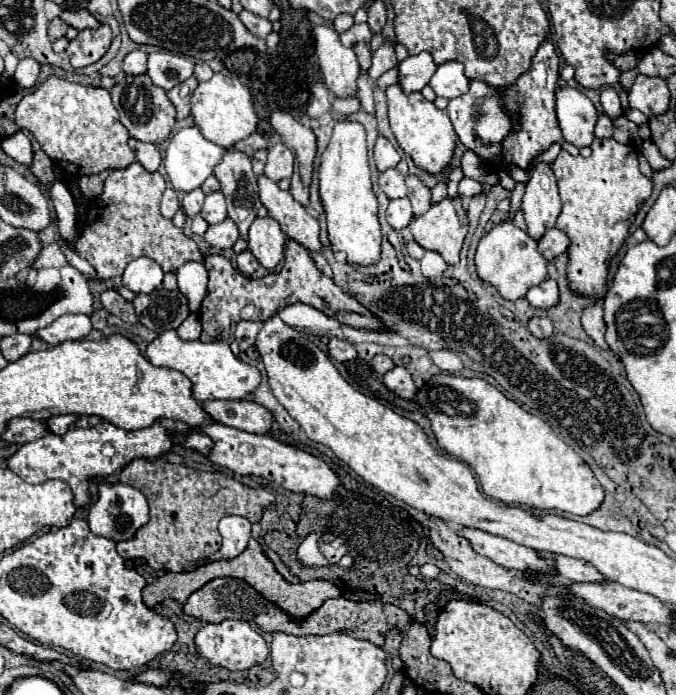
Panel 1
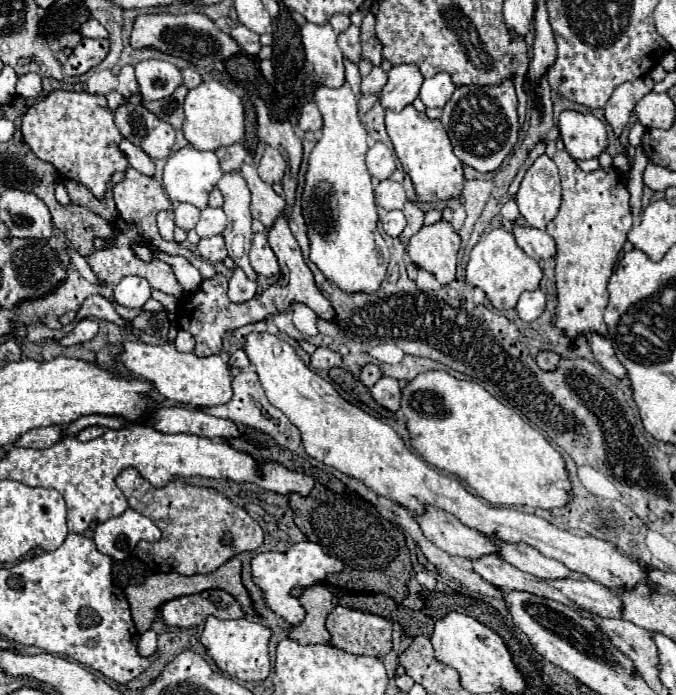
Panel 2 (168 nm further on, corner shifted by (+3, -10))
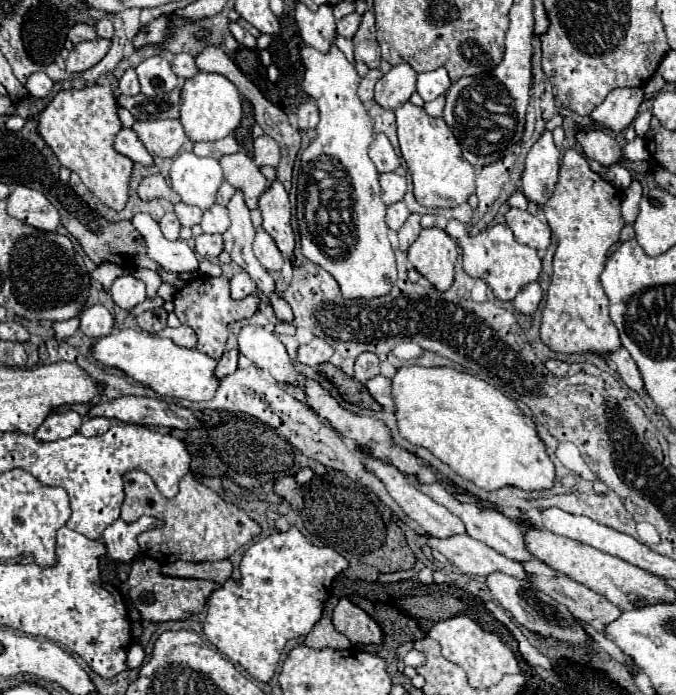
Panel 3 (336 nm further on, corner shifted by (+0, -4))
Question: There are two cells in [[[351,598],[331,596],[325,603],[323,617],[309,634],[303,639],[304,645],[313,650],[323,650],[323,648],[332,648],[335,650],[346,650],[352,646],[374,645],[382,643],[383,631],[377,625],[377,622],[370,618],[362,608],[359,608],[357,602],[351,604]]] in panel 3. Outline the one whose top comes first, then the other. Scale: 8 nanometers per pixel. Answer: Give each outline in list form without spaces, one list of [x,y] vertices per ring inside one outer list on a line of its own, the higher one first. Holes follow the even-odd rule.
[[[331,596],[327,600],[323,617],[315,624],[313,630],[303,638],[305,640],[304,645],[308,648],[313,648],[313,650],[323,650],[323,648],[346,650],[353,646],[349,639],[333,627],[332,613],[337,601],[335,596]]]
[[[351,598],[338,599],[332,613],[333,627],[340,632],[353,646],[374,645],[382,643],[383,631],[377,622],[370,618],[357,602],[351,604]]]

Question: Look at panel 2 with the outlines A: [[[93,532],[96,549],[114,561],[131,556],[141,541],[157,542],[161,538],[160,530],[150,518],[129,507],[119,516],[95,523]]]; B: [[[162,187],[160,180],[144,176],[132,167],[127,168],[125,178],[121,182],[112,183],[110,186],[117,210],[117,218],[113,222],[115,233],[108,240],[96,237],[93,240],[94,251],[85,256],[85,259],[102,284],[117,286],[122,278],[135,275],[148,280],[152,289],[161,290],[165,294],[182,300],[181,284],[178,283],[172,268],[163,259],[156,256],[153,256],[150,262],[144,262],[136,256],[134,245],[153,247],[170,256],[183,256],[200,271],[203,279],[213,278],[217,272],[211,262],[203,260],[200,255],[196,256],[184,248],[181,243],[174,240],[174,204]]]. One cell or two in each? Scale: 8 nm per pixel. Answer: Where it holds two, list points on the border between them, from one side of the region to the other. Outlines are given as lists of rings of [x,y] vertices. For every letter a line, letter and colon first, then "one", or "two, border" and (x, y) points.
A: one
B: two, border (172, 209), (163, 209), (156, 215), (156, 226), (159, 233), (165, 239), (173, 240)

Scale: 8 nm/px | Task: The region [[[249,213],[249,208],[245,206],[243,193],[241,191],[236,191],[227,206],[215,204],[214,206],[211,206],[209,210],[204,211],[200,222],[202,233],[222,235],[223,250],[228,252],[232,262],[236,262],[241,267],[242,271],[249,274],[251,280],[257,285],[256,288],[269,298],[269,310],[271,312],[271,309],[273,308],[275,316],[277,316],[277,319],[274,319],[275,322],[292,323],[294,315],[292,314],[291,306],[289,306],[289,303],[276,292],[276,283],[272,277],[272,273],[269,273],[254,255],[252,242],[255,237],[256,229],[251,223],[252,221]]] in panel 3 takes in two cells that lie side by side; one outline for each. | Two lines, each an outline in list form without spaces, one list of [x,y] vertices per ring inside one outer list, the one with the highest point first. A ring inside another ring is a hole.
[[[236,191],[235,195],[231,197],[231,200],[226,208],[230,216],[231,224],[229,229],[222,234],[223,250],[228,252],[229,256],[231,256],[232,262],[236,262],[241,267],[242,271],[249,274],[251,280],[253,280],[253,282],[255,282],[257,285],[256,288],[258,288],[265,296],[267,296],[267,298],[269,298],[269,310],[271,312],[271,309],[273,308],[275,316],[277,316],[277,319],[274,319],[275,322],[292,323],[294,315],[292,314],[291,306],[289,306],[289,303],[276,292],[276,283],[272,277],[272,273],[269,273],[268,270],[266,270],[265,267],[259,263],[259,260],[257,260],[254,255],[252,242],[255,237],[256,229],[251,223],[252,221],[249,214],[250,211],[249,208],[245,206],[243,193],[241,191]]]
[[[215,204],[209,210],[204,211],[200,222],[202,233],[224,234],[230,227],[230,216],[226,206]]]

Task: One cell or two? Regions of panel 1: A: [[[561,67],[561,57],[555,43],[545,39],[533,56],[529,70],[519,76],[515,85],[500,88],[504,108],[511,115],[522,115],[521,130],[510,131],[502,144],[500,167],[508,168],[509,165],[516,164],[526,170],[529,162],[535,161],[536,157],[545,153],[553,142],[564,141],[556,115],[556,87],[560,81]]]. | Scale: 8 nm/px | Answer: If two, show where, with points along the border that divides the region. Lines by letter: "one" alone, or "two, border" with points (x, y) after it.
A: one

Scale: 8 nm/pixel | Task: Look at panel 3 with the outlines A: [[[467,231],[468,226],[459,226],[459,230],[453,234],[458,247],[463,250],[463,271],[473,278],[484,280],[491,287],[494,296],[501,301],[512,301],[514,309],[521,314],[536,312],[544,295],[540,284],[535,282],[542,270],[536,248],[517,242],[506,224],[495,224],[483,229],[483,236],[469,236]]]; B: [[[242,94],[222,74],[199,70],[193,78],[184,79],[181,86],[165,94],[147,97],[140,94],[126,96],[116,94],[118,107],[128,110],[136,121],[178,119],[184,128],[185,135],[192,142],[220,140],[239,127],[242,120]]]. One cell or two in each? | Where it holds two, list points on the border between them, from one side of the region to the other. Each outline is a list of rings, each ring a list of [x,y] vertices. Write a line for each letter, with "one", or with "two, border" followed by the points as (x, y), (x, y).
A: two, border (534, 282), (531, 281), (523, 285), (516, 292), (512, 300)
B: two, border (180, 86), (179, 102), (178, 118)

